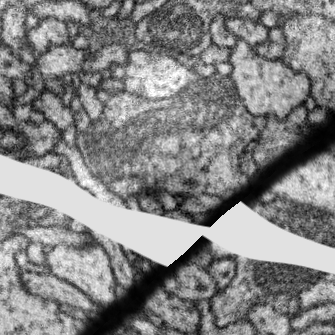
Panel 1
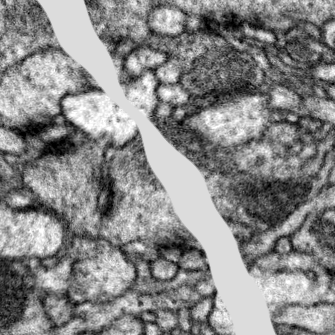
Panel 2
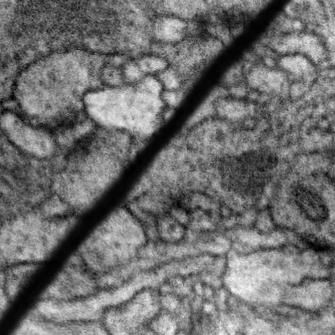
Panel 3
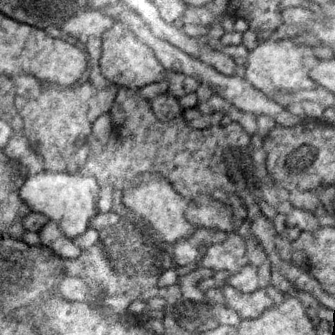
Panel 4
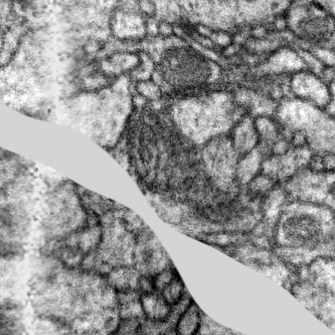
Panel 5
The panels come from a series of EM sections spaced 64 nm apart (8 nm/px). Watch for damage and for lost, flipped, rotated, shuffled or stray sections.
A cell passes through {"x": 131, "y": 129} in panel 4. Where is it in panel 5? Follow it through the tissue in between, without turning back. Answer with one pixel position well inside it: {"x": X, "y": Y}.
{"x": 159, "y": 203}

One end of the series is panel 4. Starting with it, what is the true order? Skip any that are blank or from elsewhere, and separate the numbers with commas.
4, 3, 2, 1, 5

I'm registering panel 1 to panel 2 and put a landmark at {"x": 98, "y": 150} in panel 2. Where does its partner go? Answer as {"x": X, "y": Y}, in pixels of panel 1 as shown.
{"x": 272, "y": 124}

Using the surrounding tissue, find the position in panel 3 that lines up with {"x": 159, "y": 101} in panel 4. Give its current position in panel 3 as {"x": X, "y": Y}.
{"x": 149, "y": 203}

